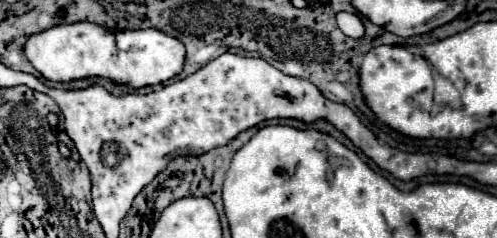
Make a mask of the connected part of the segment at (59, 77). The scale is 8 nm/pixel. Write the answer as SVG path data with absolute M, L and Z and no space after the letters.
M71 23L31 35L25 43L25 55L31 65L49 81L69 83L87 77L105 77L117 85L139 89L165 83L181 73L185 47L179 39L173 39L157 29L107 31L95 23Z

